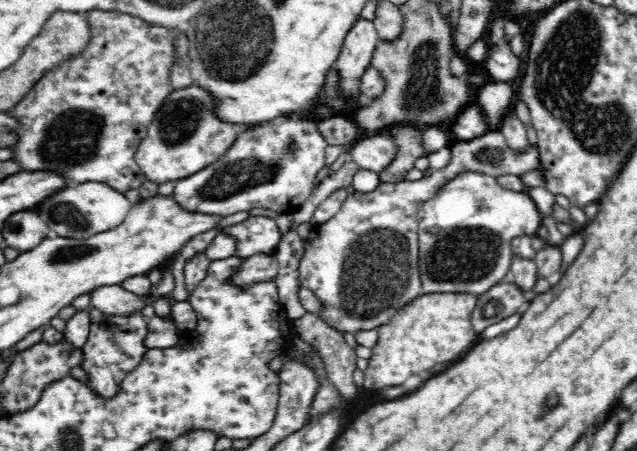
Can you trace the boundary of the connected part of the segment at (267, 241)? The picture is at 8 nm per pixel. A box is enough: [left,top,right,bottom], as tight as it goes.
[224,215,282,258]

